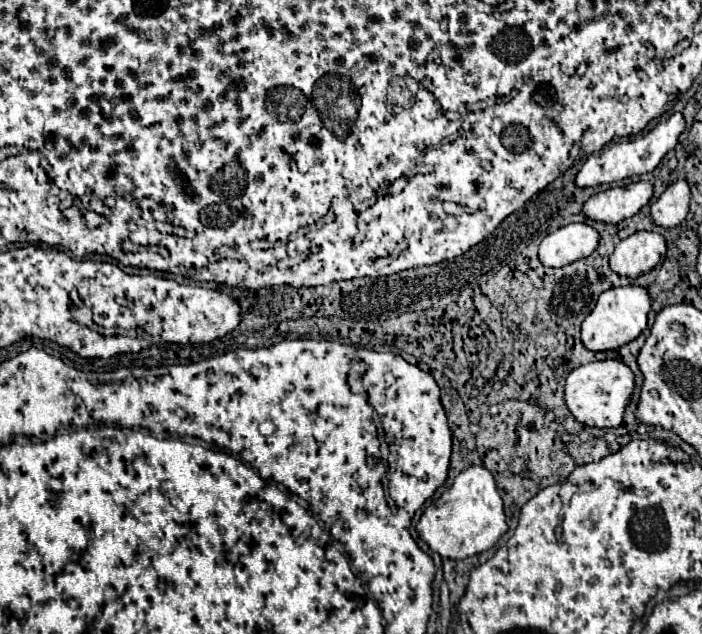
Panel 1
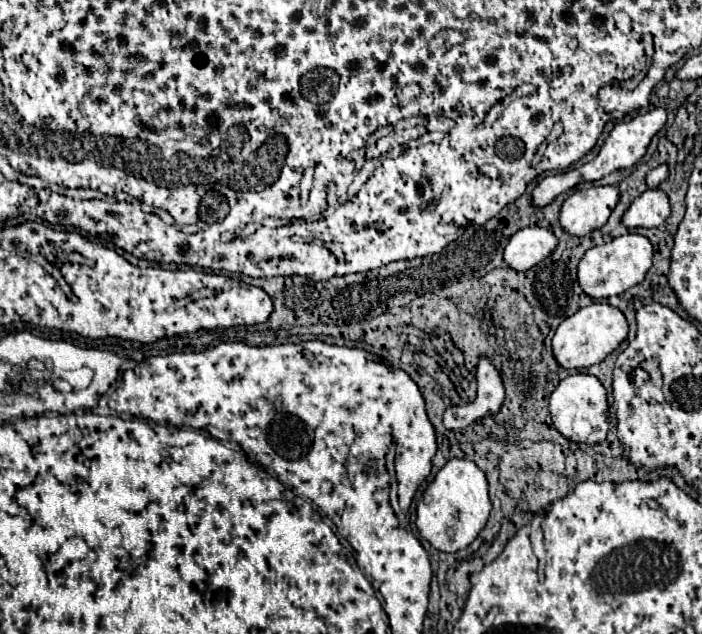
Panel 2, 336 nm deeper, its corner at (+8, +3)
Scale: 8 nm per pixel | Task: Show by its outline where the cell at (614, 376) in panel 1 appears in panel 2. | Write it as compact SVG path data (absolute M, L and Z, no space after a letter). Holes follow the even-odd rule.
M576 373L576 375L568 375L566 379L562 379L550 395L548 411L550 411L554 427L568 441L574 441L574 443L588 443L588 445L602 443L610 429L606 391L596 377L586 375L586 373Z

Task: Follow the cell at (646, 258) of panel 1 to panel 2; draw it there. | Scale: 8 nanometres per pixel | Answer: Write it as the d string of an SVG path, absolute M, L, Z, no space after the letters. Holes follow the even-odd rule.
M626 233L622 237L612 239L610 243L592 247L584 253L584 257L578 263L578 283L590 299L604 299L612 295L622 295L626 289L638 285L646 277L650 267L652 243L638 233Z

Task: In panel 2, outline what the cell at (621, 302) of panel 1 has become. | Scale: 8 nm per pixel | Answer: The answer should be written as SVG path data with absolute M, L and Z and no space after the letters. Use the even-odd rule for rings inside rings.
M594 301L588 307L582 307L568 319L564 319L552 339L552 353L560 367L564 369L588 369L604 361L628 335L628 321L624 313L604 301Z

